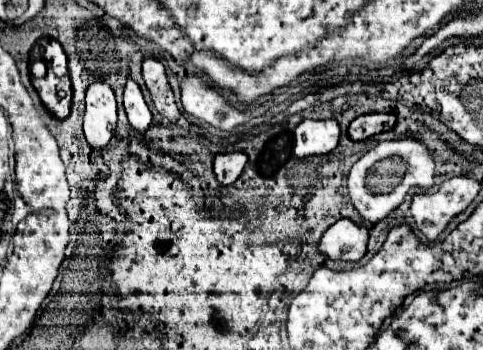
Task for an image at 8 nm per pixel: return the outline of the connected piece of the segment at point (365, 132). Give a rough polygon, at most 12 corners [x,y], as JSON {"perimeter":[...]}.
{"perimeter":[[362,114],[352,120],[348,136],[366,140],[386,130],[380,114]]}

